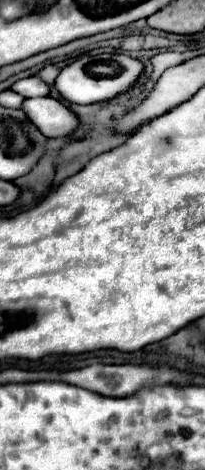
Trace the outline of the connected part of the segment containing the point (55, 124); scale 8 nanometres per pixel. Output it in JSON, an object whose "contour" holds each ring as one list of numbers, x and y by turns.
{"contour":[[53,97,25,99,21,111,29,117,29,121,33,121,33,125,37,125,37,129,41,129,45,137,65,137,79,127,75,113]]}

